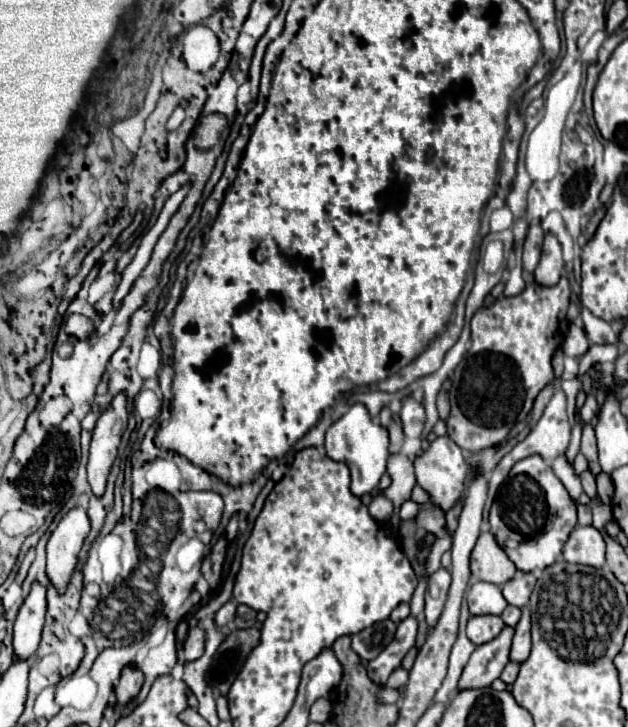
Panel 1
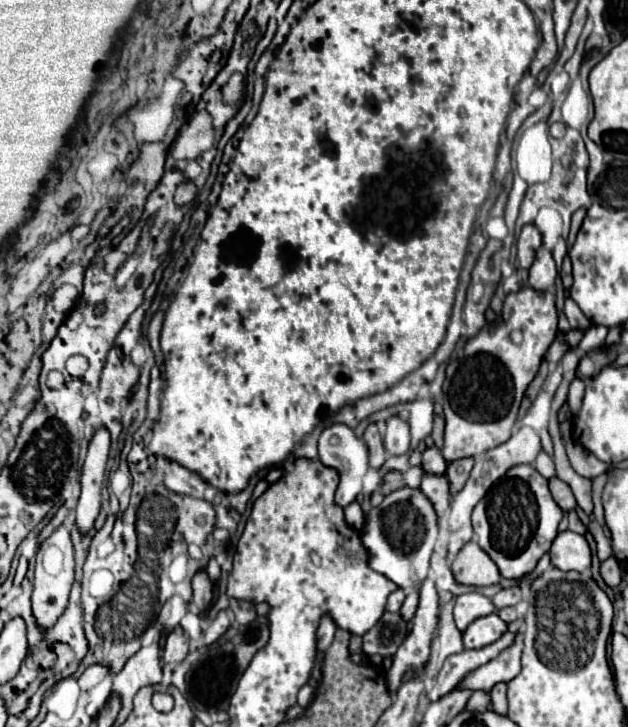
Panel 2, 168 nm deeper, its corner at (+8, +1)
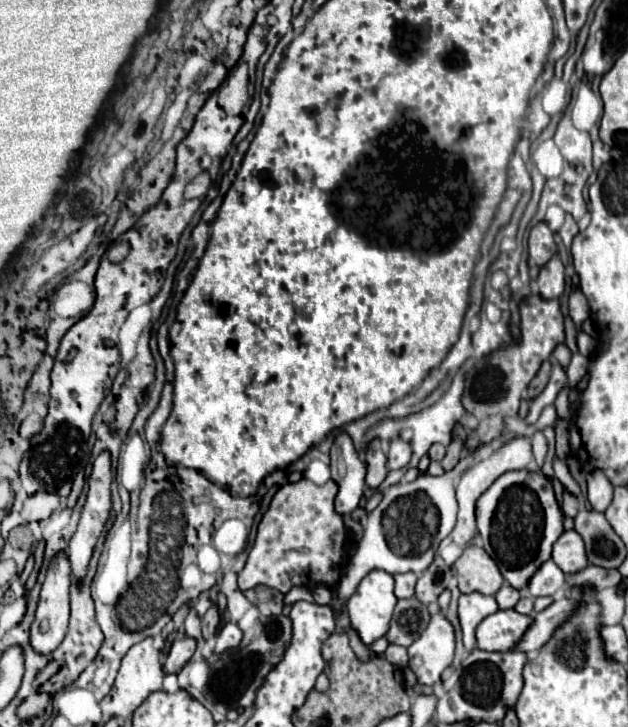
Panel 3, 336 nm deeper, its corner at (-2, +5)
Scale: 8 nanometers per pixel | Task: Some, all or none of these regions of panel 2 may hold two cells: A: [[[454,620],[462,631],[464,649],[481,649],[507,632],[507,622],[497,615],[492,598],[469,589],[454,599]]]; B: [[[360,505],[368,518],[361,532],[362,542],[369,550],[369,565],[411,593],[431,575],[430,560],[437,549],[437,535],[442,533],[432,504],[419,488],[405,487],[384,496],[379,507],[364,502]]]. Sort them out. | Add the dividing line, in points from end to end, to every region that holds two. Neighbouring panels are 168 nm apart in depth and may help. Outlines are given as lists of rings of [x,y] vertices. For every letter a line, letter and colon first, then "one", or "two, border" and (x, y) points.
A: two, border (496, 612), (475, 618), (463, 632)
B: one

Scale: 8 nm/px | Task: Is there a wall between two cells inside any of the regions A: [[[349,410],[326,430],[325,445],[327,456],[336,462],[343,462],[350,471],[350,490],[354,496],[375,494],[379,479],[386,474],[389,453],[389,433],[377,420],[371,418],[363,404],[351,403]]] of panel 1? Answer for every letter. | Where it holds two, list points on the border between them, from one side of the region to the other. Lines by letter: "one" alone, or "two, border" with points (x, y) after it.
A: one

